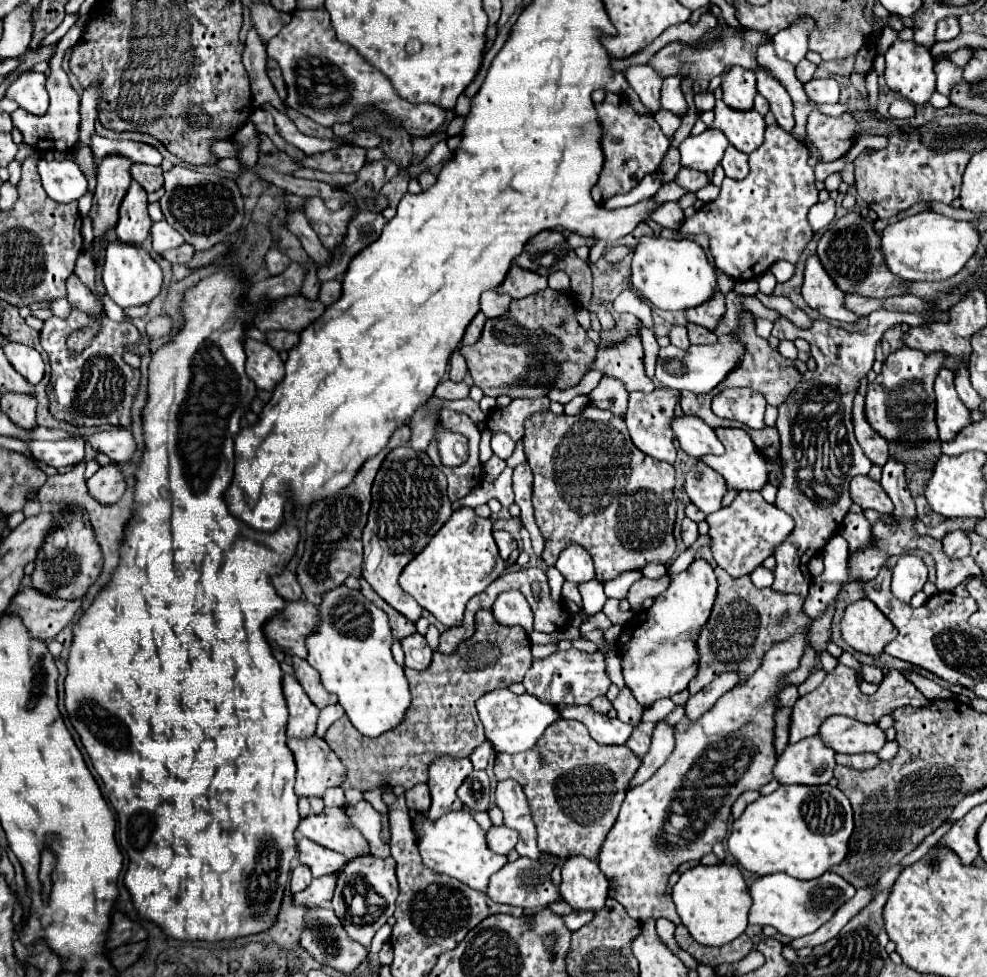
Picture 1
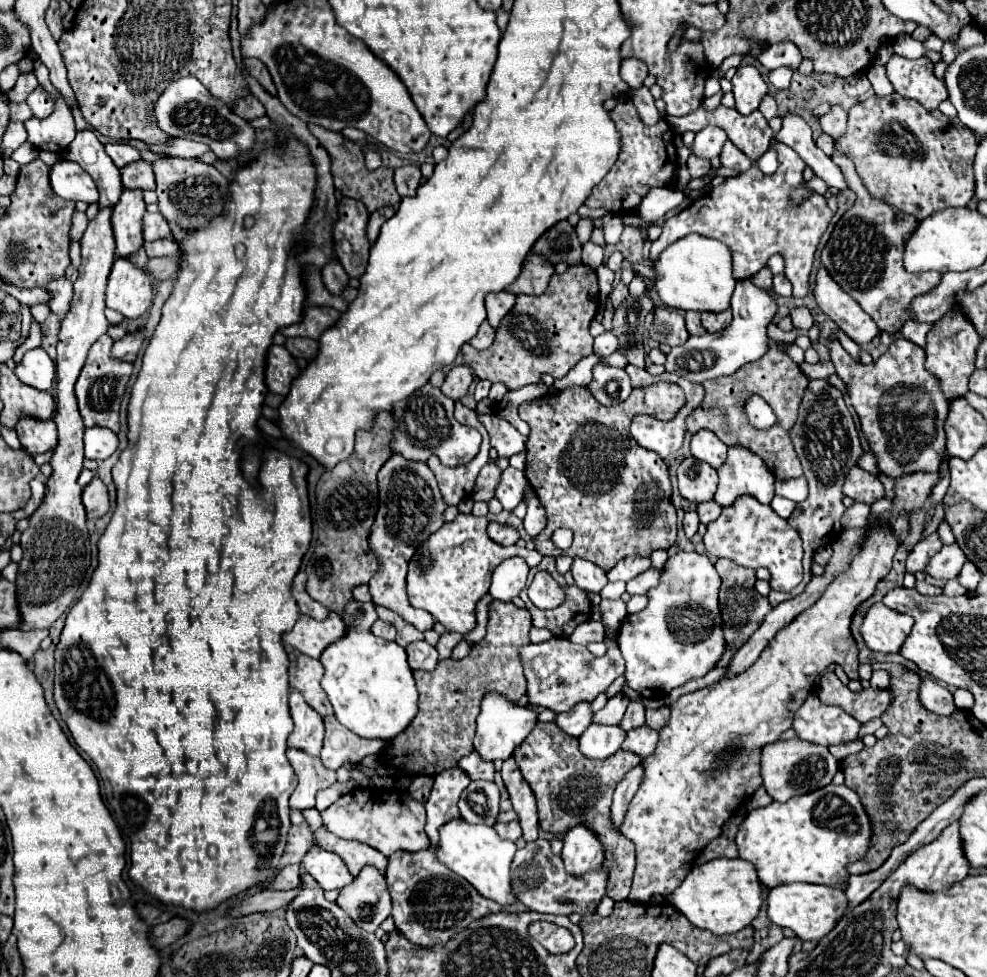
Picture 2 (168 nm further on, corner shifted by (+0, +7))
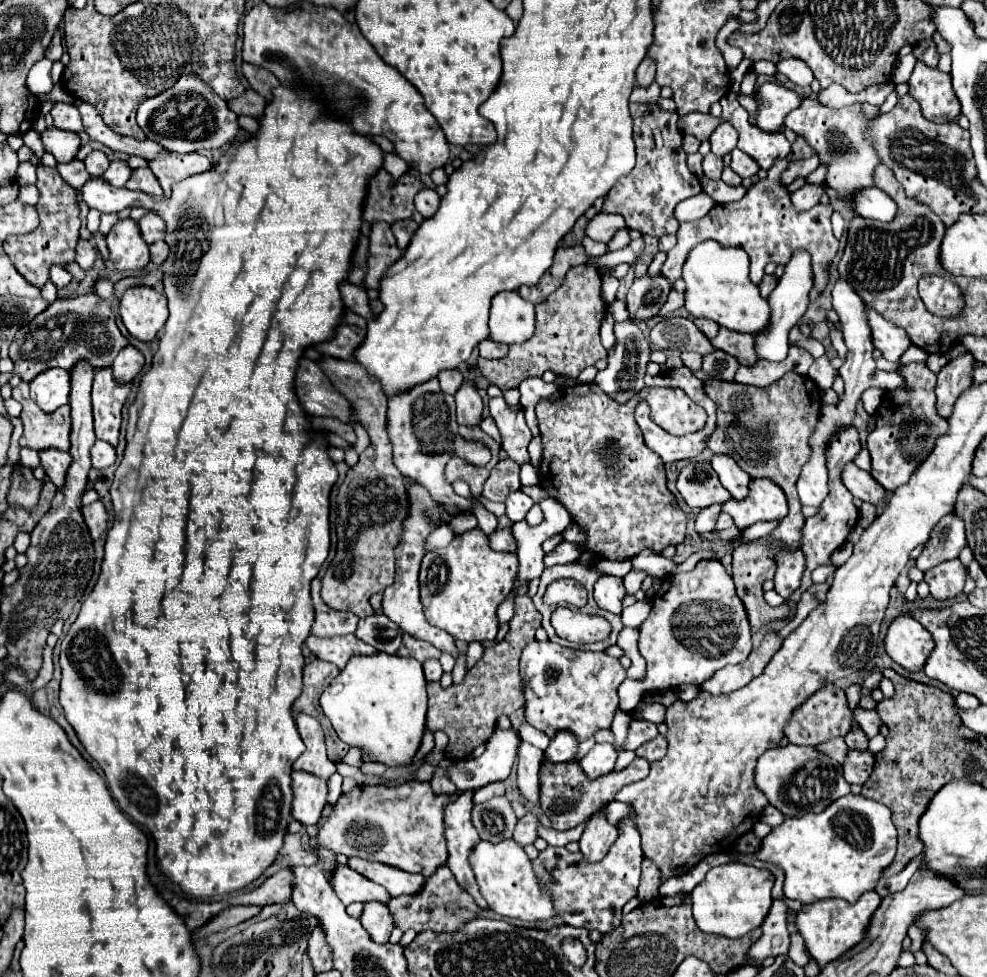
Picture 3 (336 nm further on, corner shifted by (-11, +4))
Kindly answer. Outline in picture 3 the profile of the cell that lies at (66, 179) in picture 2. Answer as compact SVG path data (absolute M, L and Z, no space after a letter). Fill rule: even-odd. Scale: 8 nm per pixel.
M292 85L276 87L264 117L258 119L258 123L258 131L246 141L234 141L212 165L210 173L198 173L176 183L170 197L154 199L152 195L130 191L126 187L116 189L100 177L90 179L82 187L82 197L88 207L98 209L100 213L120 213L126 207L142 207L164 219L164 241L170 247L170 255L160 269L164 271L162 283L170 317L160 337L158 353L152 359L152 367L144 373L136 401L128 409L126 449L116 469L114 483L110 485L114 521L104 543L100 577L88 599L82 603L76 621L60 641L60 705L88 755L102 767L118 807L126 811L134 823L152 833L160 869L178 883L186 895L196 899L210 899L244 889L276 859L284 843L292 805L292 763L304 751L290 707L302 693L302 645L314 623L310 581L318 575L330 551L330 491L338 479L336 465L326 451L328 443L322 437L324 431L310 425L304 409L300 409L300 401L296 401L296 361L300 361L306 347L328 341L336 331L336 325L342 321L346 307L340 297L340 283L348 279L352 269L352 255L362 225L360 205L364 205L364 189L368 189L368 177L384 165L384 153L372 137L360 135L346 121L332 117L320 99L320 93L314 89L292 89ZM188 217L200 217L200 233L204 233L204 245L208 245L198 263L188 257L188 249L192 249L192 233L196 233L196 229L188 229ZM132 793L142 793L142 801L132 801ZM154 809L162 811L162 815L156 817Z

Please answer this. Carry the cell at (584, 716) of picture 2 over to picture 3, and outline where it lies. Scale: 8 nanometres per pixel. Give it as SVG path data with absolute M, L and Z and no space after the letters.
M562 731L550 741L548 749L544 751L546 753L544 761L546 763L566 763L576 755L576 749L578 749L576 735L568 733L568 731Z

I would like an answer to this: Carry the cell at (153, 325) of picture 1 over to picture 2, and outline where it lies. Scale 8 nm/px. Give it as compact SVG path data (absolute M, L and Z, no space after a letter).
M137 330L135 334L125 334L121 340L117 340L113 344L113 356L121 358L121 360L127 360L127 362L133 362L137 358L143 342L145 342L145 332L143 330Z

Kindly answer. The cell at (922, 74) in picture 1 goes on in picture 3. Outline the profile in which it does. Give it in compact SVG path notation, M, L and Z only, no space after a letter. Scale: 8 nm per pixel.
M922 61L916 63L910 75L910 95L920 103L922 113L932 123L954 121L960 115L960 103L954 95L948 73L930 69Z

